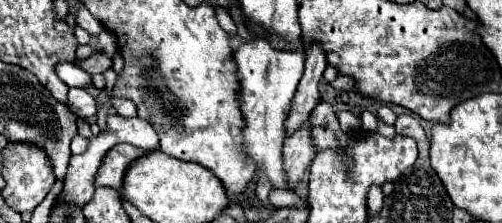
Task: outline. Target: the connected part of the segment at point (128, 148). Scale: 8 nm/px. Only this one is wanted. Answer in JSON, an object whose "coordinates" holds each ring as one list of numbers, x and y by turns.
{"coordinates":[[117,144,117,146,113,146,107,152,107,156,103,158,103,162,101,162,99,170,97,170,95,188,97,186,107,186,107,188,121,190,125,170,131,166,133,160,137,160,143,154,147,154,147,152,141,152,139,148,133,148,131,144]]}

